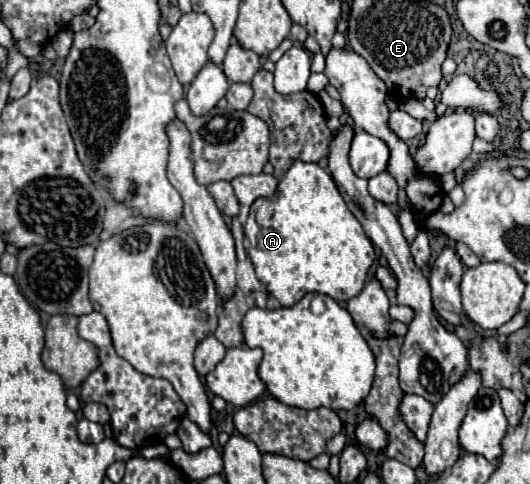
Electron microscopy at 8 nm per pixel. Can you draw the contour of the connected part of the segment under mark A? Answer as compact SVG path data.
M294 161L288 173L280 179L276 193L252 203L244 233L250 241L248 257L256 269L258 281L274 299L280 301L282 307L292 307L306 293L324 293L336 301L348 301L364 289L374 263L374 247L370 239L346 207L330 173L326 173L318 163Z

